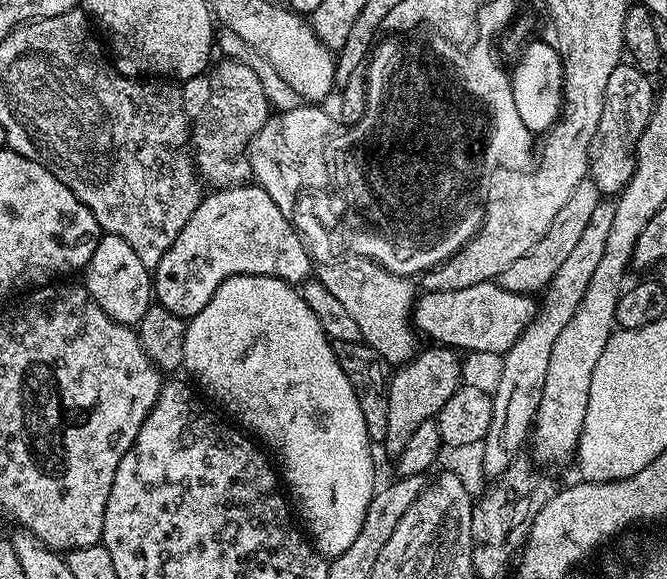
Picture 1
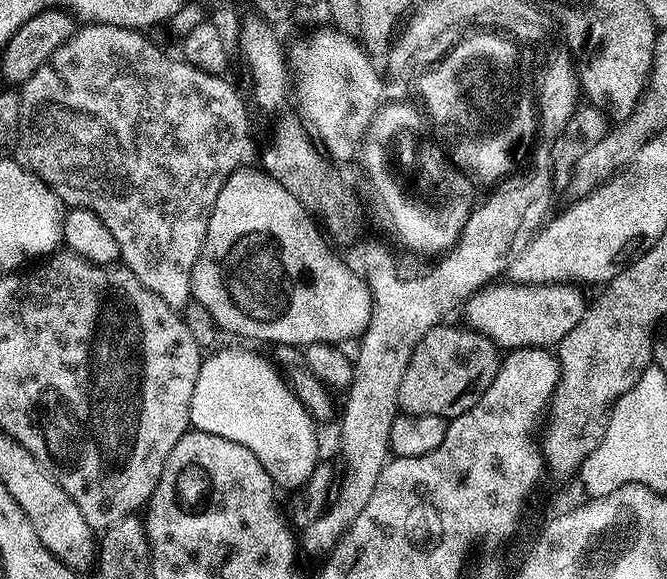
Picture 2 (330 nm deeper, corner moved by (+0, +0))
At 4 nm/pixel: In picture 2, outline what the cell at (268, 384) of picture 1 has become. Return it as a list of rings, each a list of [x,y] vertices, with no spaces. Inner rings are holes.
[[[222,348],[203,357],[194,398],[190,398],[191,427],[246,446],[262,462],[277,489],[302,487],[318,463],[317,425],[267,359],[244,348]]]

